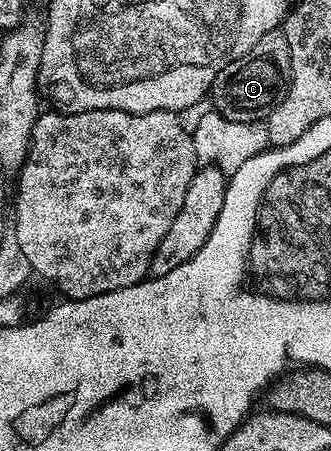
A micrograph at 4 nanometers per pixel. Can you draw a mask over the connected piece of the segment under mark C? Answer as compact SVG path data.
M281 30L264 34L248 54L228 62L220 74L216 74L214 85L208 96L212 101L213 111L226 119L236 122L252 123L265 121L271 110L282 101L286 87L290 84L290 51L288 38Z

